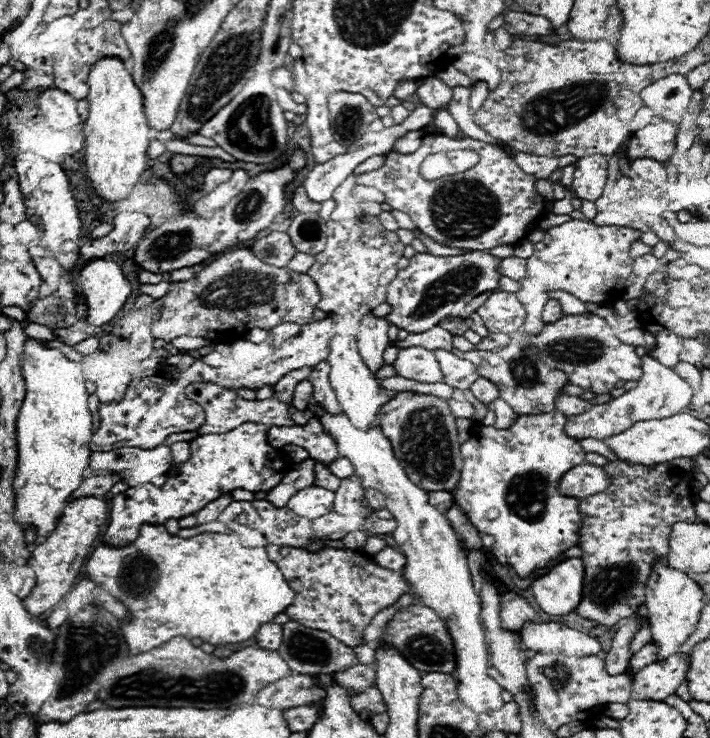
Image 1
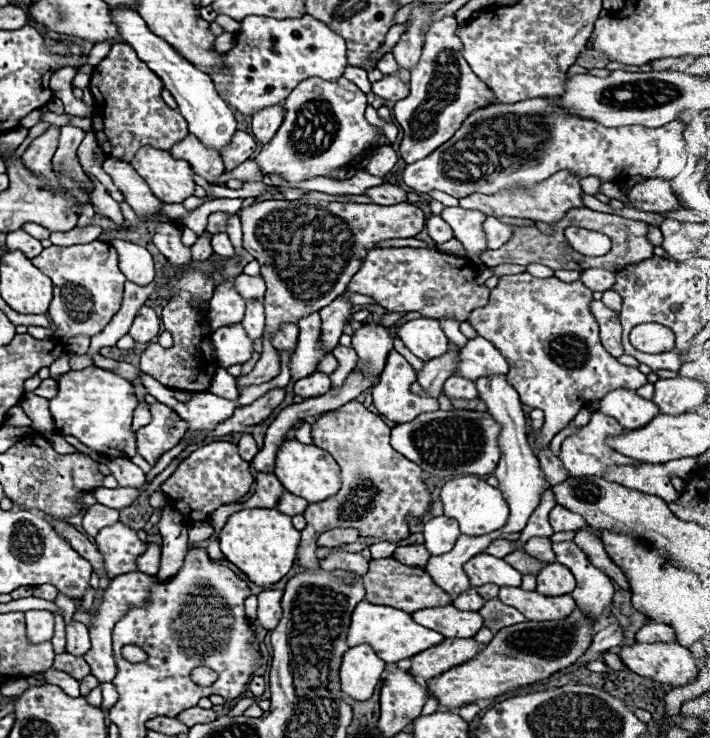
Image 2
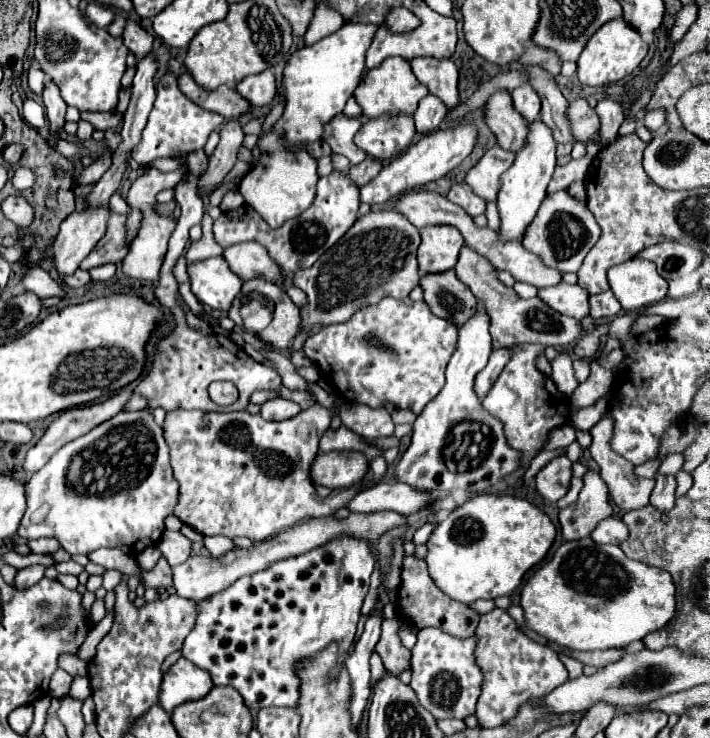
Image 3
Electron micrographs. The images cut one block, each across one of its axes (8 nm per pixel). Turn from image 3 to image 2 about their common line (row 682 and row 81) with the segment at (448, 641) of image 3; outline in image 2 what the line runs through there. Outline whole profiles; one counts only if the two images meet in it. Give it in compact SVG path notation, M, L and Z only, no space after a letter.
M454 14L440 18L430 26L422 56L410 72L410 94L394 104L392 114L404 130L400 156L406 164L426 158L430 152L434 152L434 148L442 146L446 140L450 140L450 136L454 136L470 112L484 108L494 100L490 88L478 76L474 76L462 58L462 40L458 40L456 30L458 22Z

